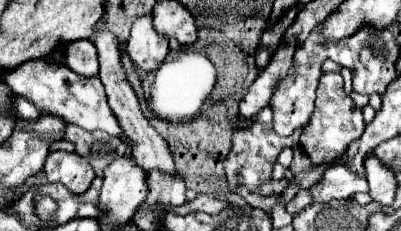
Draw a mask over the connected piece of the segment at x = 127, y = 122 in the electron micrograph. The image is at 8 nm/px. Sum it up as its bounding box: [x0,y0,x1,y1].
[91,31,175,173]

